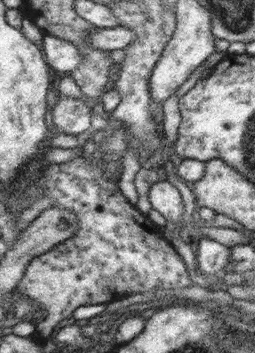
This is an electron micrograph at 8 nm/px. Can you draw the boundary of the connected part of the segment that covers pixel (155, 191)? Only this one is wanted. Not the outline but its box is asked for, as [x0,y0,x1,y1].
[147,181,183,220]

